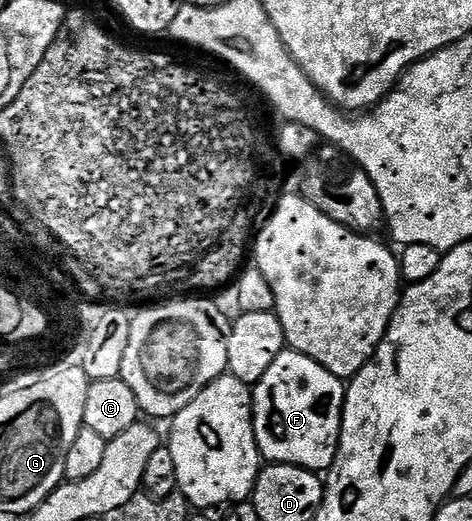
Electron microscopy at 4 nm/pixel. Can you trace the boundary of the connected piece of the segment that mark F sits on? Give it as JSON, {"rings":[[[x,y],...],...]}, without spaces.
{"rings":[[[292,350],[281,352],[252,389],[253,429],[262,461],[328,473],[337,457],[346,387],[346,381],[319,366],[315,358]]]}

